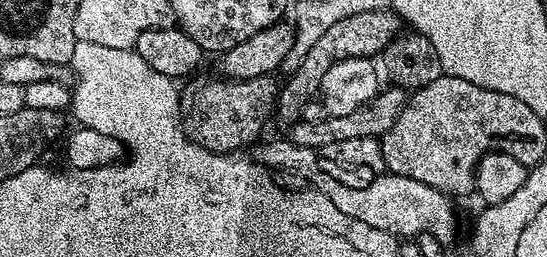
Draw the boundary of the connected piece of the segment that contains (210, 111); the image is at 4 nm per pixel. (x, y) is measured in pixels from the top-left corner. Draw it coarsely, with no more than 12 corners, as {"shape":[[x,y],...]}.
{"shape":[[274,75],[181,88],[182,132],[241,152],[275,114]]}

